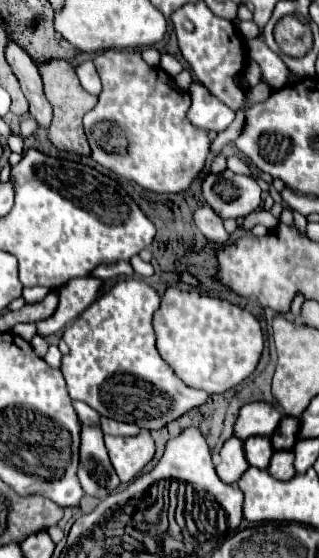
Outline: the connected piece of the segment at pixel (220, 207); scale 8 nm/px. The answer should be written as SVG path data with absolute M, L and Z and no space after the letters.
M225 170L205 178L203 198L221 218L241 218L261 206L261 188L253 176Z

